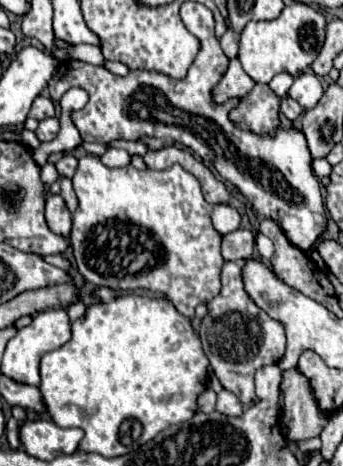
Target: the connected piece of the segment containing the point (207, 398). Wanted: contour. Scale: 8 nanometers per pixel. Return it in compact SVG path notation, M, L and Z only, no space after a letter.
M205 388L199 396L199 410L201 412L213 412L215 410L215 400L217 400L217 394L211 388Z

